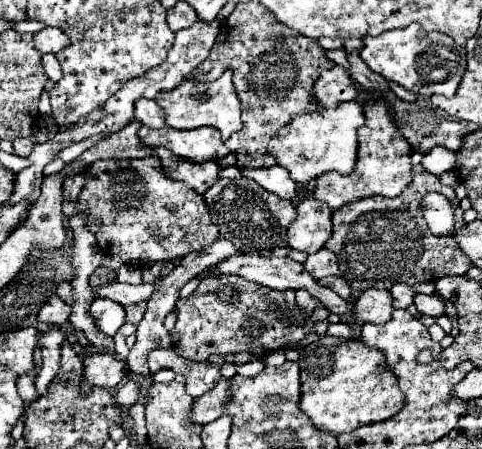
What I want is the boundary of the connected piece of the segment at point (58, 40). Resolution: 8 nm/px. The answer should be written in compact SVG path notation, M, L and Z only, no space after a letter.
M47 26L45 30L37 32L35 34L35 48L39 52L51 52L51 54L57 54L59 50L67 48L69 46L69 38L63 34L63 30L59 28L51 28Z

